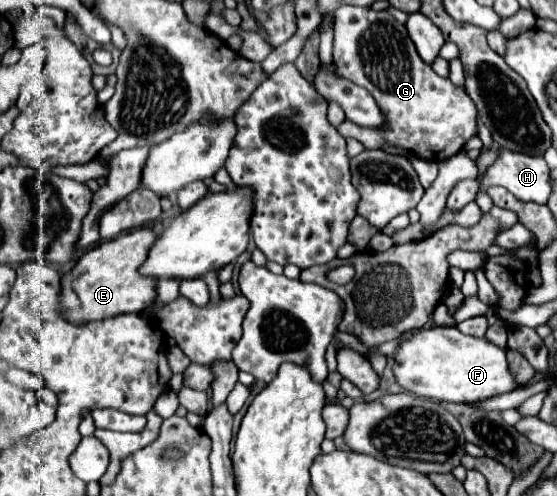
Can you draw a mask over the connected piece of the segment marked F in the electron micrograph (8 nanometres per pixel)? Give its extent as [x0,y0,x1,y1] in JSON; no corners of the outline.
[395,327,517,403]

